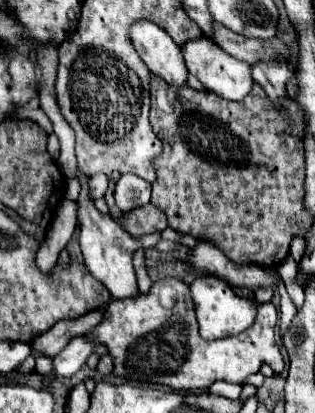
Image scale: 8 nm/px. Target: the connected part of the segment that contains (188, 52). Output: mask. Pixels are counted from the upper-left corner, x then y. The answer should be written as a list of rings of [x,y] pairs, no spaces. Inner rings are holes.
[[[204,36],[202,38],[196,38],[196,40],[190,40],[186,44],[180,46],[182,50],[182,56],[186,60],[186,68],[190,74],[194,74],[208,92],[214,92],[226,100],[244,100],[244,96],[252,90],[252,76],[250,76],[250,64],[242,62],[242,60],[236,60],[234,56],[226,54],[224,50],[220,50],[212,40],[206,40]]]

